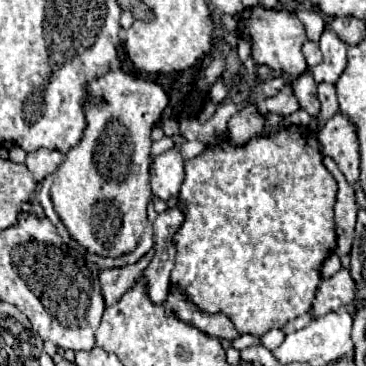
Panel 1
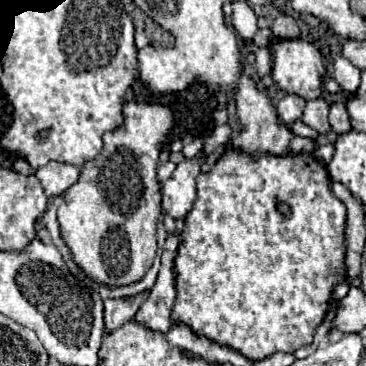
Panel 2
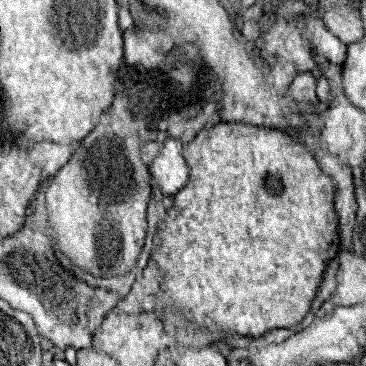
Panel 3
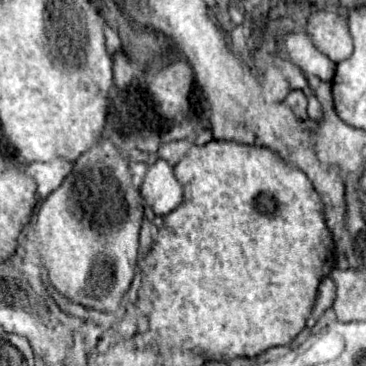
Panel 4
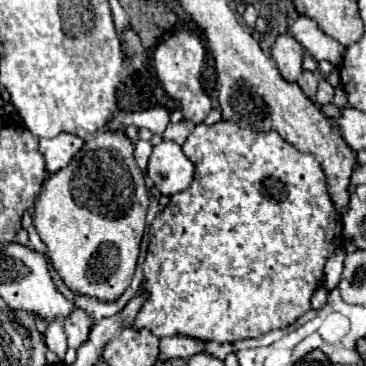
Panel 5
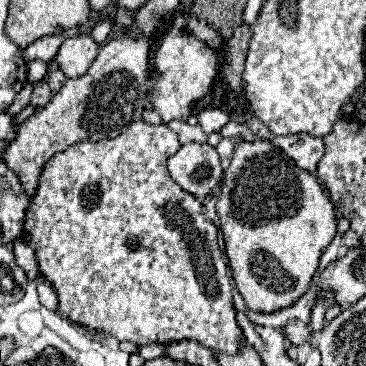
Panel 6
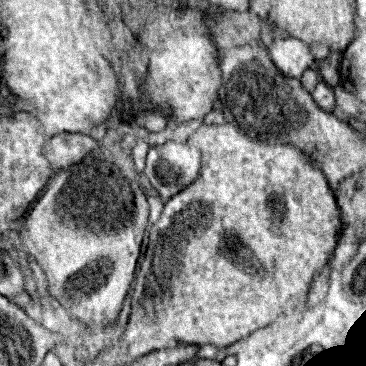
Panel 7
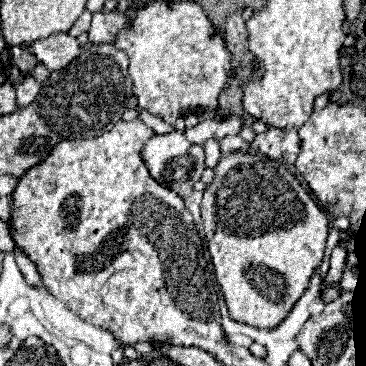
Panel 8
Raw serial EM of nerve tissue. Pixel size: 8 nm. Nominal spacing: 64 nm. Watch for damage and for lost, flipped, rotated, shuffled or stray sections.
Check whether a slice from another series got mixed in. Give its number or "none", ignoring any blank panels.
none

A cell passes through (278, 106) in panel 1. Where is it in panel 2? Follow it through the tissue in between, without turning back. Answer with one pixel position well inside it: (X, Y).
(299, 129)

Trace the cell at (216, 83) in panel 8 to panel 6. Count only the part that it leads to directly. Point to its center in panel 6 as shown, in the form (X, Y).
(186, 59)

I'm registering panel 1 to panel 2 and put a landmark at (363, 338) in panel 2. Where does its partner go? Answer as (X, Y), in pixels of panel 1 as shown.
(357, 311)

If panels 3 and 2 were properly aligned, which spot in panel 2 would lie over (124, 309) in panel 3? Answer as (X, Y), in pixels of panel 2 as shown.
(130, 329)

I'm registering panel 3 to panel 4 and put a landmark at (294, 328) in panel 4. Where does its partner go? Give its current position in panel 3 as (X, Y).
(299, 310)

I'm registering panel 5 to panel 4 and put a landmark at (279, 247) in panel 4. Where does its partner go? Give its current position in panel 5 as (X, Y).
(286, 229)

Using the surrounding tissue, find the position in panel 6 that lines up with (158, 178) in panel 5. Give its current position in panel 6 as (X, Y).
(207, 178)

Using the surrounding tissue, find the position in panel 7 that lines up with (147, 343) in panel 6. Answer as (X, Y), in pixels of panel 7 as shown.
(218, 343)

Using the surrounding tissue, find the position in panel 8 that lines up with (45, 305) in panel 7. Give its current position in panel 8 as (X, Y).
(303, 301)

